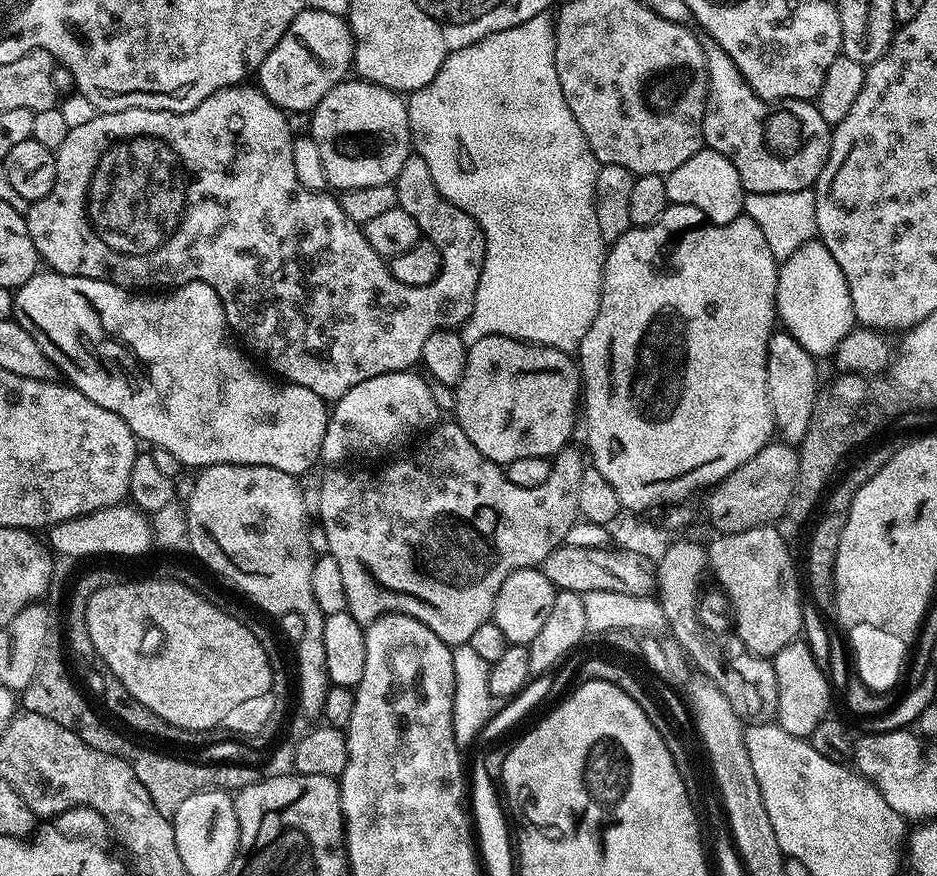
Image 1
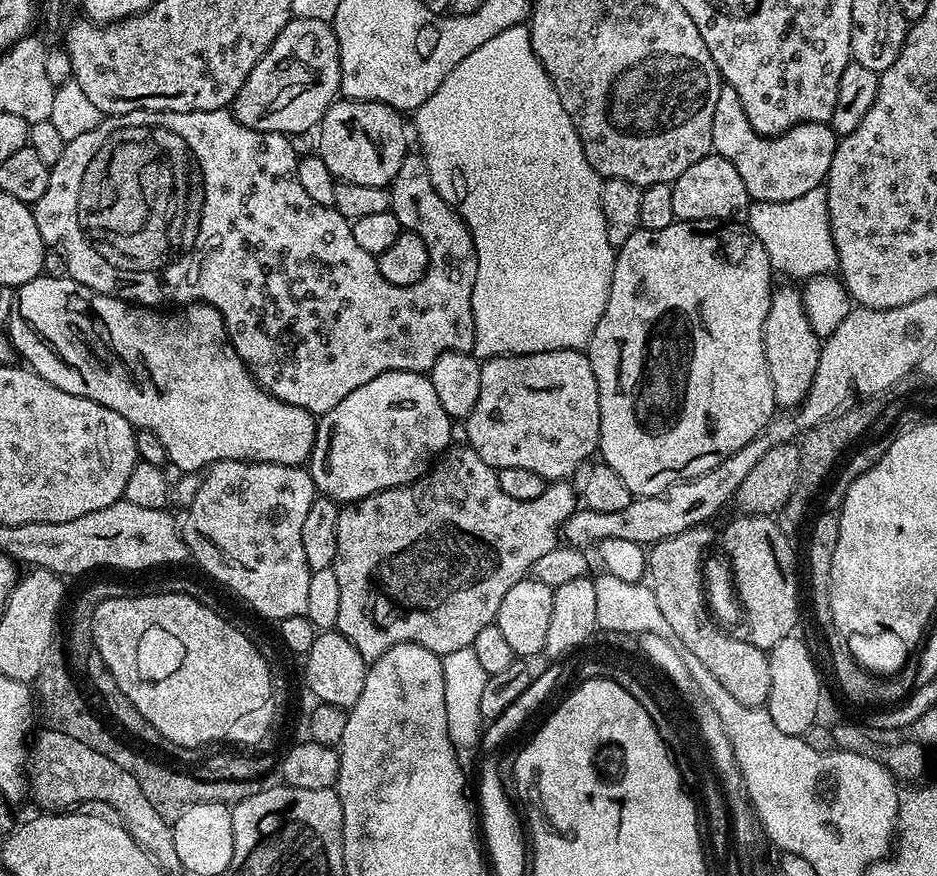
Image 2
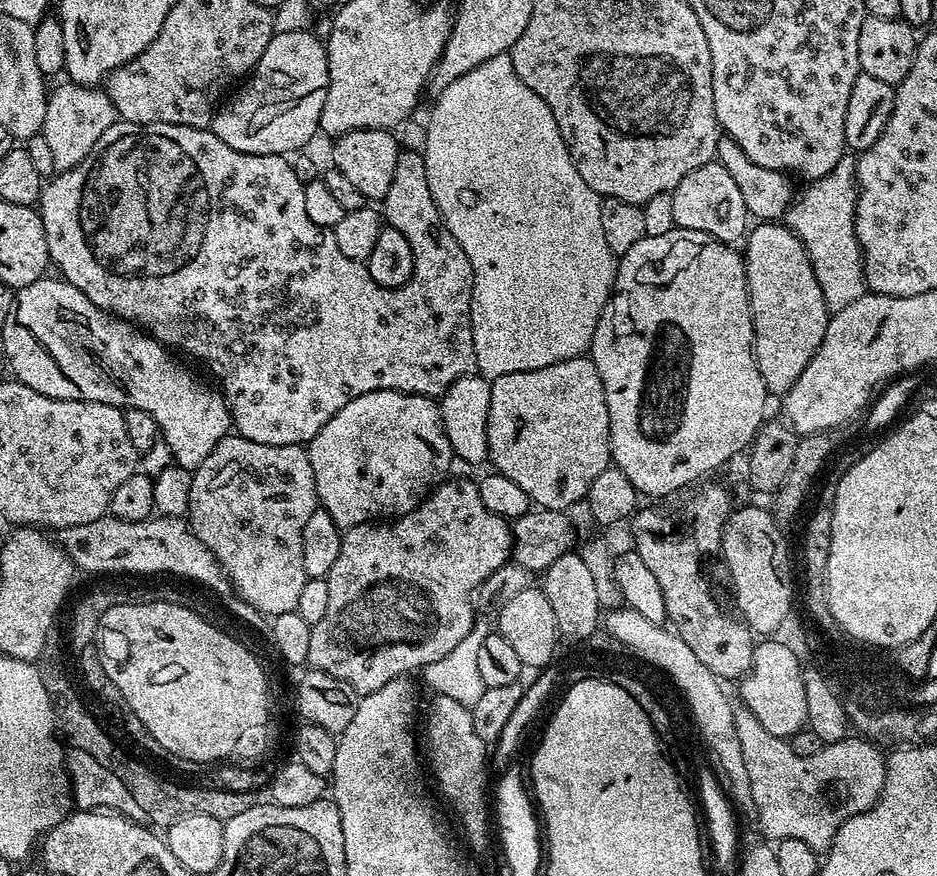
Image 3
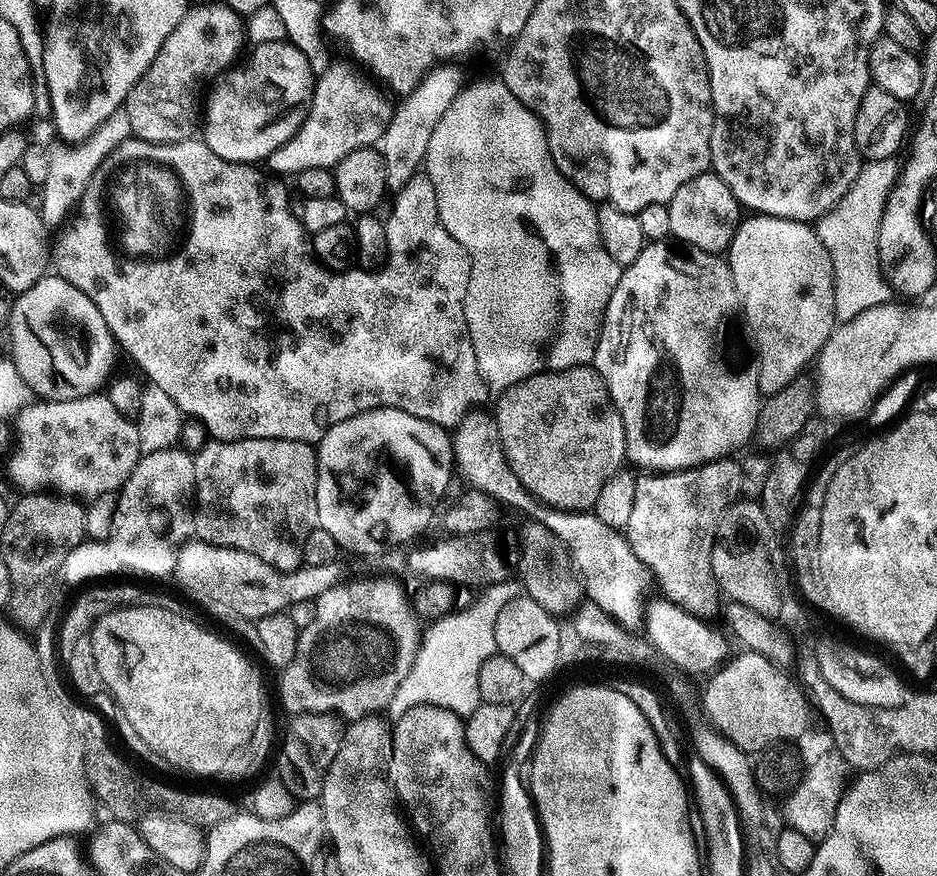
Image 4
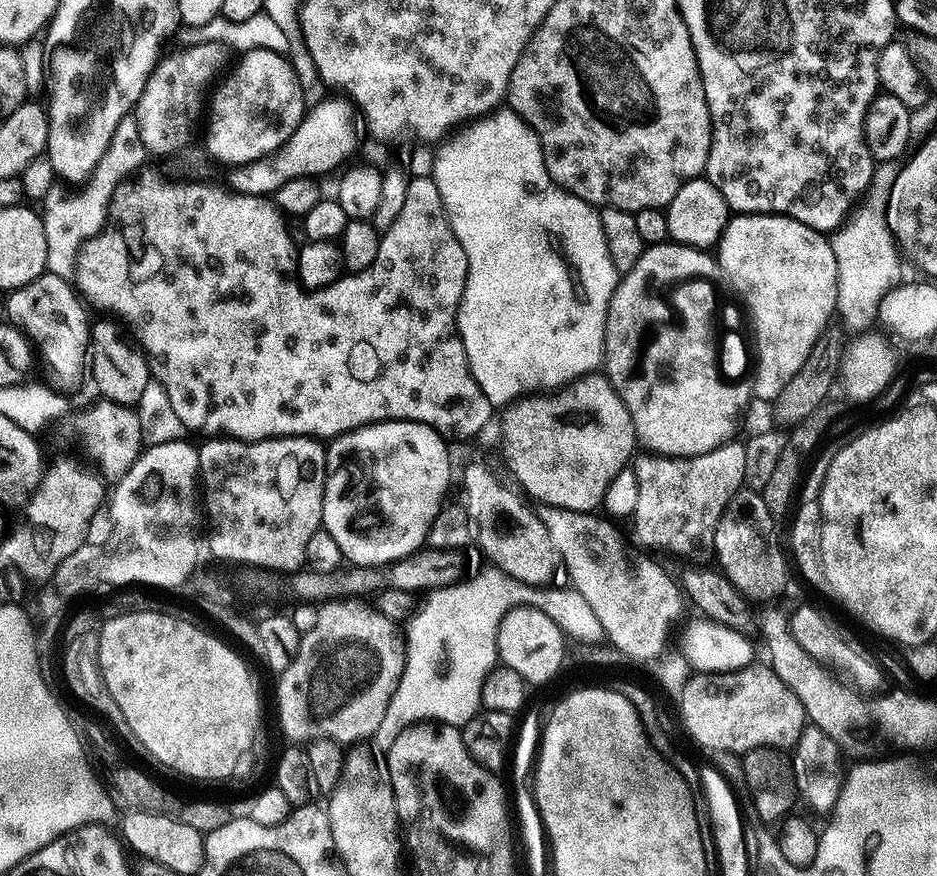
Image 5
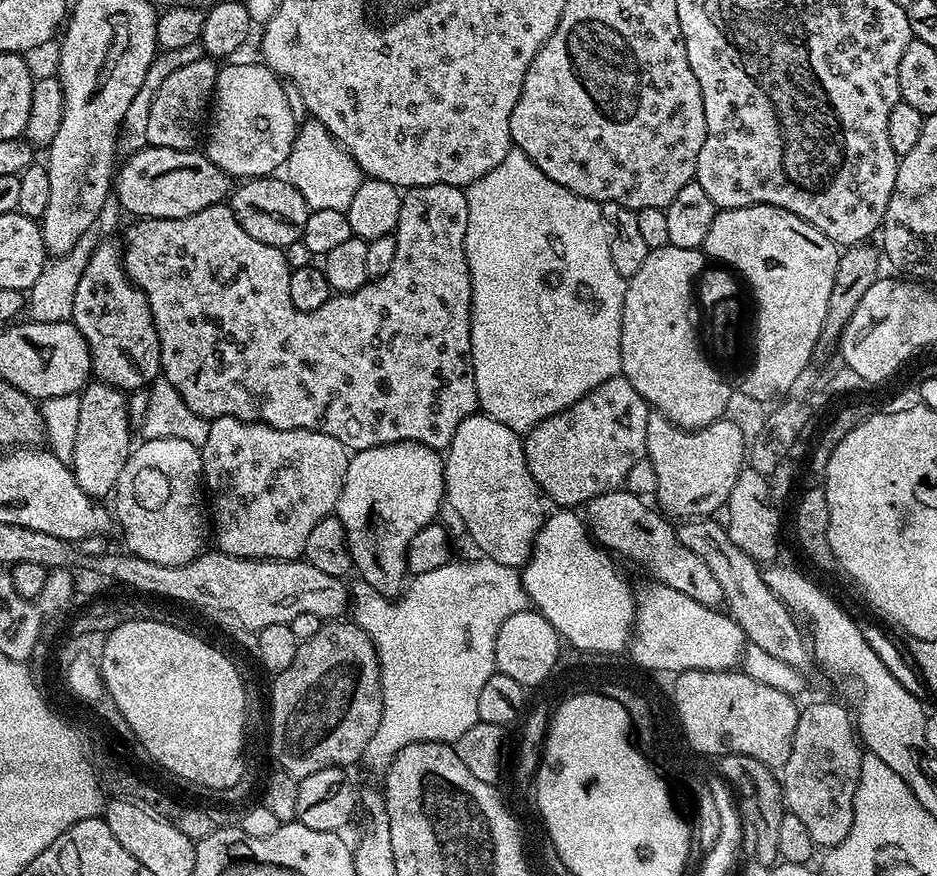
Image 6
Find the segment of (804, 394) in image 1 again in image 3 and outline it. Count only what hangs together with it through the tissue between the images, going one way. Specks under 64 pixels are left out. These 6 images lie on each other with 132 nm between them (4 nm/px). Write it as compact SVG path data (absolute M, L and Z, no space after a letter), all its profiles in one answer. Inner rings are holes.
M760 222L747 233L747 240L742 255L752 305L756 365L769 393L783 394L814 358L826 334L830 313L804 244L789 228L780 222Z

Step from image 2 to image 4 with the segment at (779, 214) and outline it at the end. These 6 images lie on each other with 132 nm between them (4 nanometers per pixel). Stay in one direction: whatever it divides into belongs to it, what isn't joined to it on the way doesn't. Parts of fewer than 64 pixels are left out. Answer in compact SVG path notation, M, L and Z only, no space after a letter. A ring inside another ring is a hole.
M893 158L864 160L858 170L858 178L842 194L842 198L825 216L815 221L816 236L830 254L834 278L834 310L837 321L854 318L870 306L889 303L893 299L892 287L884 280L880 269L878 230L882 226L882 214L896 177L899 165Z

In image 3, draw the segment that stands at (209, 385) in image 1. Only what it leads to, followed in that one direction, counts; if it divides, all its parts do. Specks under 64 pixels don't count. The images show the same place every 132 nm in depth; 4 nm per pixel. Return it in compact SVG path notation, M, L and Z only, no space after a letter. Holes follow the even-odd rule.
M48 279L30 282L15 293L11 317L2 329L4 356L12 367L11 375L23 378L26 386L55 400L93 400L121 410L146 410L162 433L163 443L172 451L173 461L181 468L195 470L217 442L229 435L230 417L223 395L211 392L190 369L175 360L177 357L169 349L137 325L94 306L69 280Z

